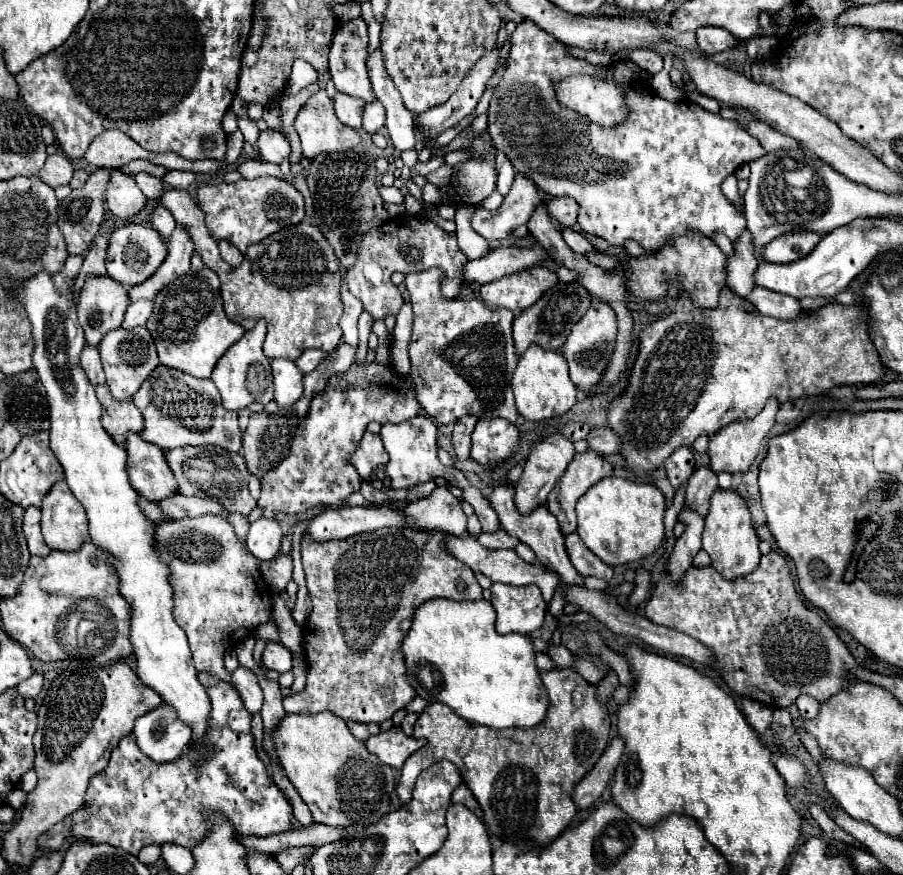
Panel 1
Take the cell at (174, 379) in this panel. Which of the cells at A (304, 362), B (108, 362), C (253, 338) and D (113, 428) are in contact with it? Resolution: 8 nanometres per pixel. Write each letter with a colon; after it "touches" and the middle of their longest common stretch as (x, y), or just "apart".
A: apart
B: touches (144, 381)
C: touches (220, 398)
D: touches (140, 412)

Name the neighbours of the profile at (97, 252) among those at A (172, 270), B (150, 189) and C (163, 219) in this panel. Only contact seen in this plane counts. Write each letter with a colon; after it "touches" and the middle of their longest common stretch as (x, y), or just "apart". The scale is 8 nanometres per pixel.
A: apart
B: apart
C: apart

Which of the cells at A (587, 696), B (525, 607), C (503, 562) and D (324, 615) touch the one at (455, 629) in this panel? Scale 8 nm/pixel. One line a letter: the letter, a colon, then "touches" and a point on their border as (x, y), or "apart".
A: touches (504, 727)
B: touches (495, 622)
C: apart
D: touches (409, 628)

